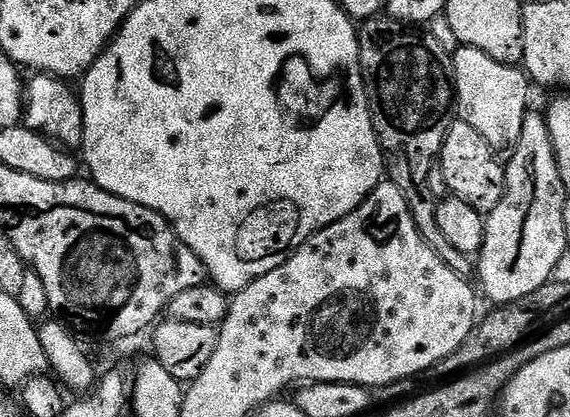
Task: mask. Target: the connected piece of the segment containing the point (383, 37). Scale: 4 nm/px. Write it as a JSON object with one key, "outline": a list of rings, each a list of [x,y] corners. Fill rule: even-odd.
{"outline":[[[389,17],[369,19],[361,24],[358,31],[358,52],[362,62],[362,80],[366,82],[366,100],[370,102],[370,116],[374,122],[374,134],[377,146],[382,149],[384,171],[389,182],[395,183],[404,193],[404,201],[410,210],[412,221],[424,237],[426,244],[457,275],[469,276],[472,271],[471,260],[460,249],[455,247],[440,233],[440,225],[434,220],[436,200],[428,187],[428,173],[432,172],[436,160],[441,156],[444,137],[452,122],[452,112],[456,107],[454,93],[454,60],[451,52],[440,49],[440,41],[436,41],[429,33],[420,32],[413,26],[398,23]]]}

